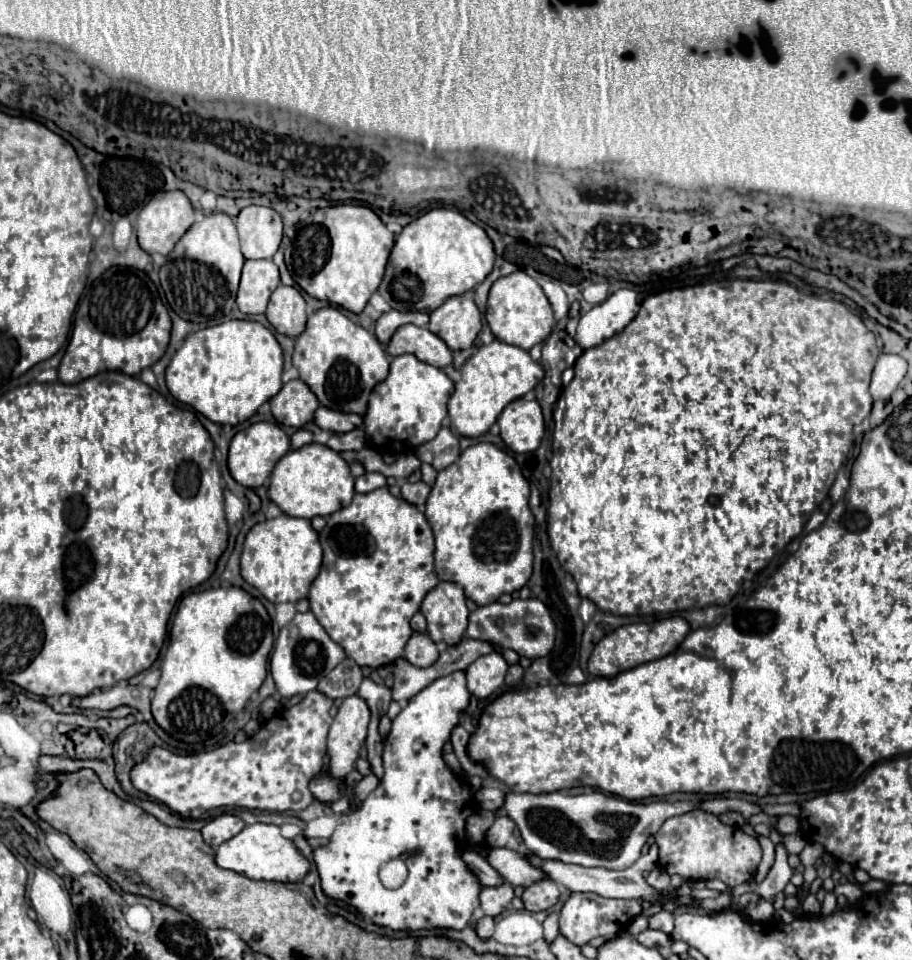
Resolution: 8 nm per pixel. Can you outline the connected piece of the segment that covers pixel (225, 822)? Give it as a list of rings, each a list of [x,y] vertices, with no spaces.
[[[219,815],[211,823],[207,823],[201,829],[201,833],[203,833],[203,839],[205,839],[207,845],[217,847],[217,845],[225,843],[227,839],[235,837],[243,827],[245,827],[245,823],[243,823],[241,817],[237,817],[237,815]]]

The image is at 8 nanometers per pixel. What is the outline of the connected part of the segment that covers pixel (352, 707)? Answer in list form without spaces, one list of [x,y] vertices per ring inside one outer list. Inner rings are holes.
[[[359,695],[343,699],[333,725],[329,729],[327,753],[331,757],[329,773],[341,781],[345,791],[345,777],[353,771],[353,763],[359,757],[359,749],[365,743],[369,725],[369,707]]]

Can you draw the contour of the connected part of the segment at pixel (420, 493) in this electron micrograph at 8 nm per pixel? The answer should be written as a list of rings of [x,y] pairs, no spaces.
[[[405,481],[405,483],[401,483],[401,497],[407,503],[415,505],[417,509],[421,509],[425,505],[425,501],[429,497],[429,491],[431,491],[431,487],[427,483],[423,483],[423,481],[417,481],[417,483]]]

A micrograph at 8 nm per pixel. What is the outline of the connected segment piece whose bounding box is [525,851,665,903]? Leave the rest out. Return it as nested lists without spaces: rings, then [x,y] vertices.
[[[527,851],[525,853],[527,859],[531,859],[549,879],[553,879],[555,883],[565,885],[569,891],[591,891],[597,893],[601,897],[615,897],[615,899],[647,899],[653,903],[665,903],[665,897],[661,897],[657,893],[657,889],[653,889],[651,885],[645,883],[645,879],[641,877],[641,871],[637,871],[635,867],[623,869],[623,871],[607,871],[603,867],[581,867],[581,865],[567,865],[563,861],[557,859],[539,859],[535,853]]]

